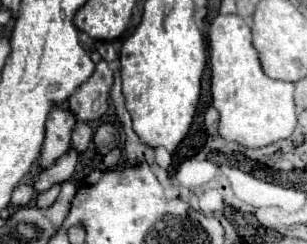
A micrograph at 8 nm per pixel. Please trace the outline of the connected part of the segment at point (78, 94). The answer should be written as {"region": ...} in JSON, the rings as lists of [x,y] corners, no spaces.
{"region":[[[99,61],[93,77],[77,87],[77,91],[69,97],[69,105],[77,121],[95,121],[107,111],[107,91],[111,85],[113,73],[105,61]]]}

